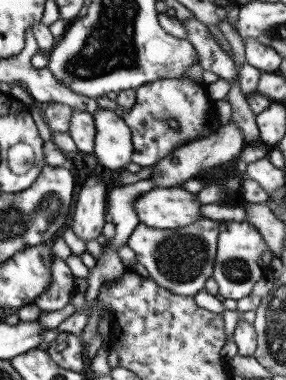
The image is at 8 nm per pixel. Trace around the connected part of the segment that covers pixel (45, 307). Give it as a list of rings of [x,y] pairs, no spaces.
[[[52,256],[49,265],[49,284],[43,288],[43,292],[35,299],[33,304],[42,313],[57,311],[69,302],[71,289],[73,289],[73,279],[65,260]]]

